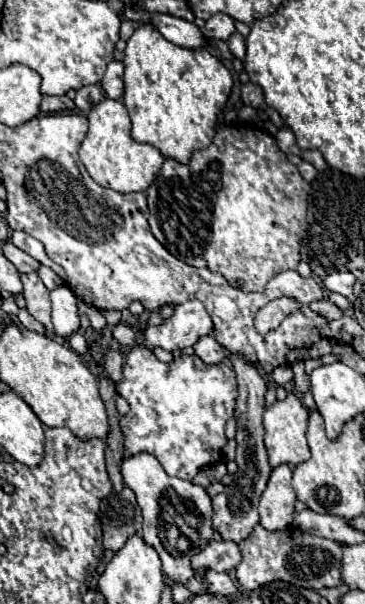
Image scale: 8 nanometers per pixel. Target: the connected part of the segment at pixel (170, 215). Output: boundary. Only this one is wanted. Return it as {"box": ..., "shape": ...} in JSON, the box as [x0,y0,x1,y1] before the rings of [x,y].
{"box":[147,125,311,293],"shape":[[[221,125],[215,129],[213,143],[191,155],[189,163],[165,159],[161,173],[147,189],[149,225],[155,239],[177,259],[193,267],[207,267],[227,279],[231,287],[245,293],[263,291],[281,271],[297,269],[301,237],[307,233],[307,197],[311,185],[279,151],[275,139],[255,127]]]}

